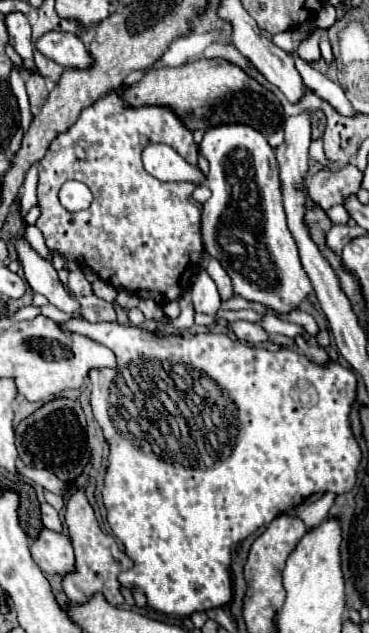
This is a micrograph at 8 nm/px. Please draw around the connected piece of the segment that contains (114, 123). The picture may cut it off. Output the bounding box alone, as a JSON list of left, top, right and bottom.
[36,87,204,305]

